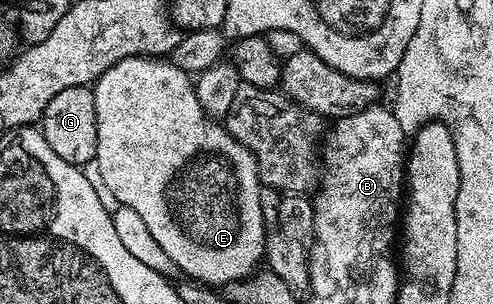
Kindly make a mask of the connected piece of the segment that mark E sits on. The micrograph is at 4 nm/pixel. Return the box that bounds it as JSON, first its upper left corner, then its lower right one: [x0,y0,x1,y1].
[93,56,269,288]

